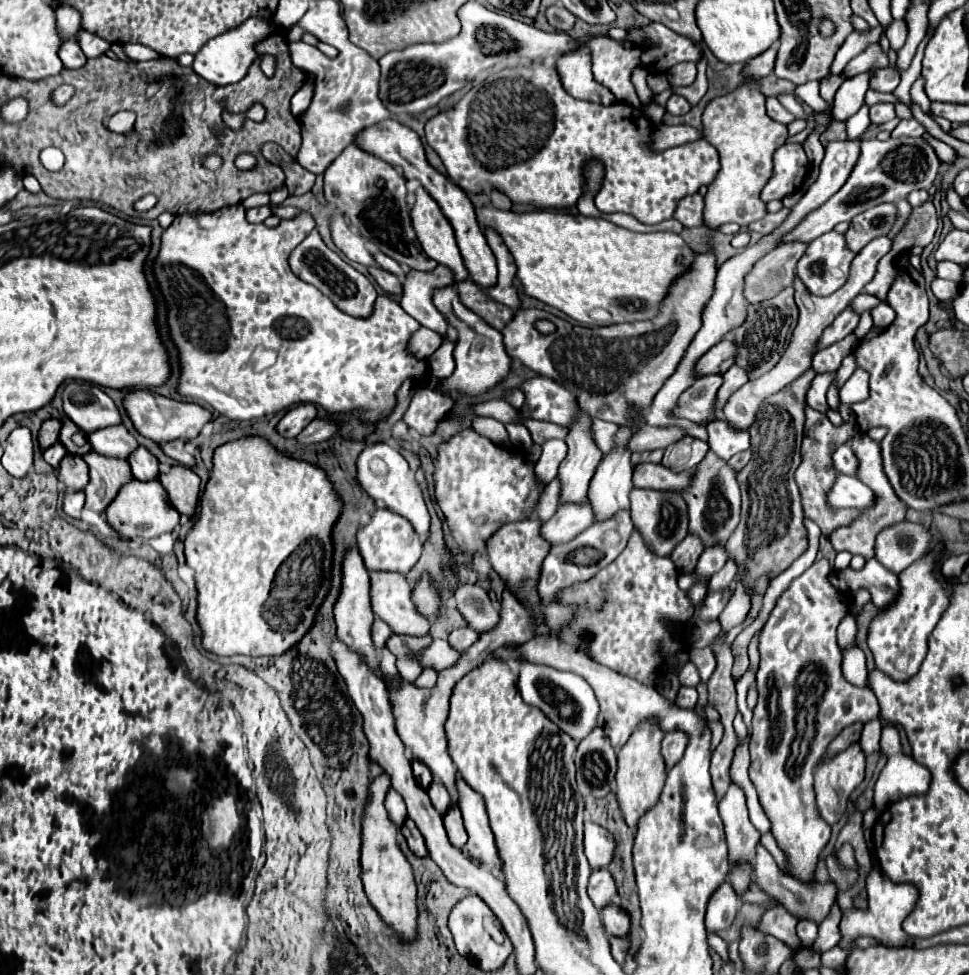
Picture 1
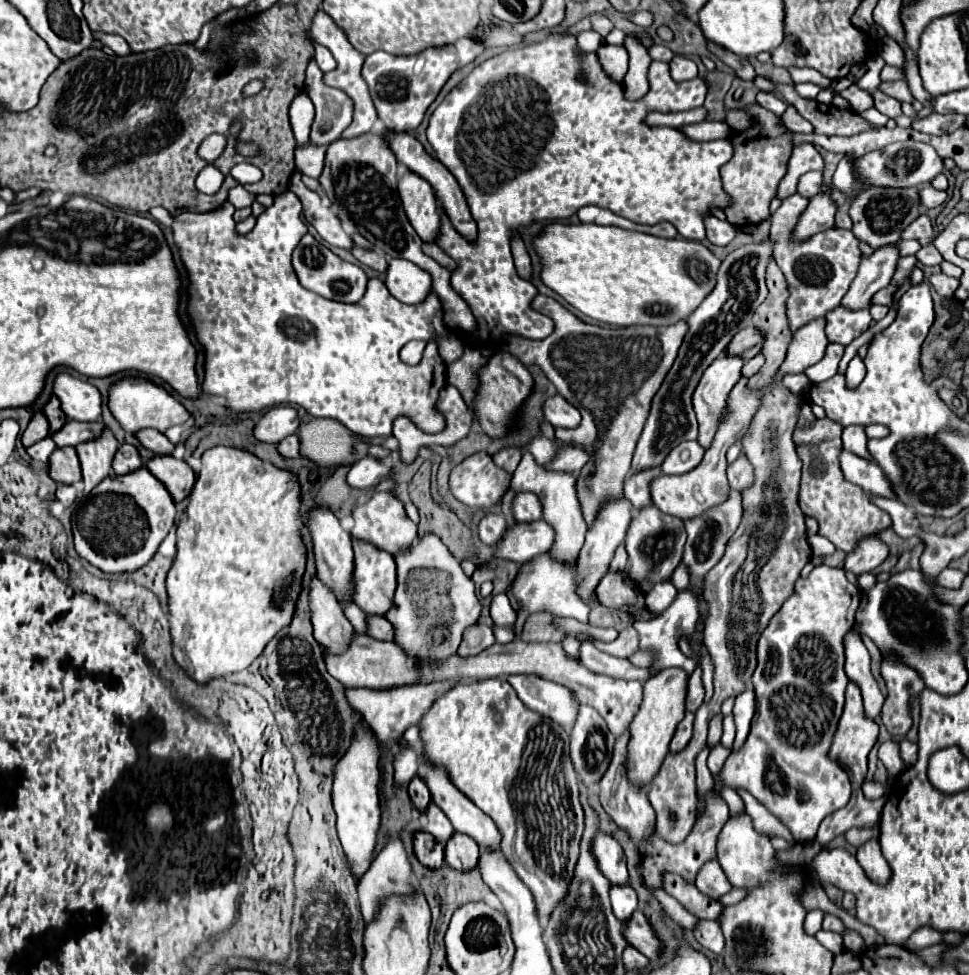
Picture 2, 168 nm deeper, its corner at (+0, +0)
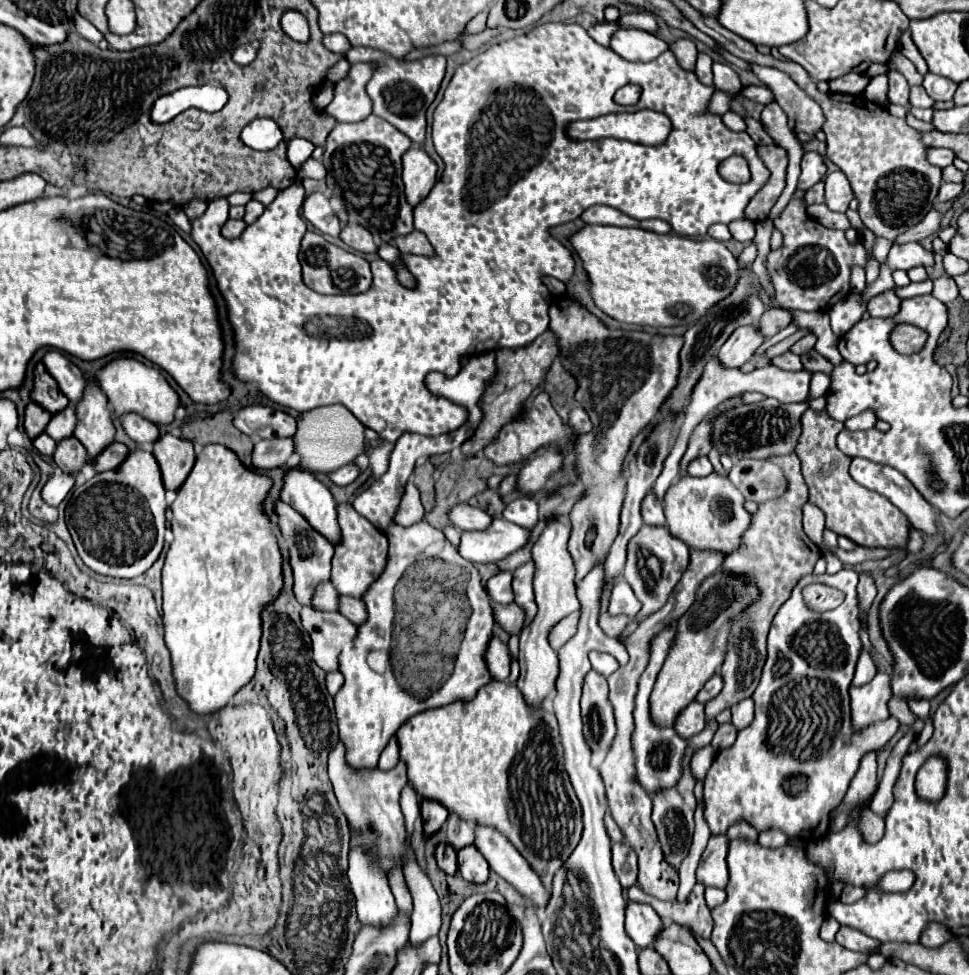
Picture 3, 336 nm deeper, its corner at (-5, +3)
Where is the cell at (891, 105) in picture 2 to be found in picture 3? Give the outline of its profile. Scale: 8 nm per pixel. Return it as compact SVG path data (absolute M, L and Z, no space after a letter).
M889 70L887 78L889 78L889 100L893 104L907 106L907 102L909 102L909 84L907 84L905 76L897 70Z

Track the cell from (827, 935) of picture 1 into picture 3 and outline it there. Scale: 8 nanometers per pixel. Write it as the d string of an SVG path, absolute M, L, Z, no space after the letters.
M827 916L827 920L825 920L825 922L823 922L823 926L821 926L821 936L823 936L823 940L833 942L833 940L835 940L837 930L839 930L839 922L837 922L835 918Z

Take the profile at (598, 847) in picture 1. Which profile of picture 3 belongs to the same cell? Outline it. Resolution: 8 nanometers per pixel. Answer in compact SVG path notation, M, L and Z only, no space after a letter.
M629 844L613 846L613 870L623 888L629 888L637 882L637 856Z

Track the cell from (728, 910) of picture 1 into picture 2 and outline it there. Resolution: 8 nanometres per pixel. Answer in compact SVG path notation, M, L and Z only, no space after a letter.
M710 861L700 869L700 873L696 877L696 887L698 887L698 891L702 891L702 895L706 895L710 899L720 899L722 895L726 895L732 889L730 881L726 879L718 861Z

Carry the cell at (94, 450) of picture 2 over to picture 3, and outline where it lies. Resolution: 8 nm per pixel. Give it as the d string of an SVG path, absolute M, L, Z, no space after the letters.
M87 374L83 376L87 380L87 392L83 392L83 400L75 404L77 426L73 436L87 448L89 460L93 460L105 446L113 442L115 428L107 410L107 396Z

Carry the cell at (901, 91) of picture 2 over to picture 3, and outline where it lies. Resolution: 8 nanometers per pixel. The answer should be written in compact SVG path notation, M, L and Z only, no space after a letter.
M913 86L909 100L911 100L911 104L917 106L917 108L933 108L933 104L935 104L935 100L927 96L927 92L925 92L923 86Z

